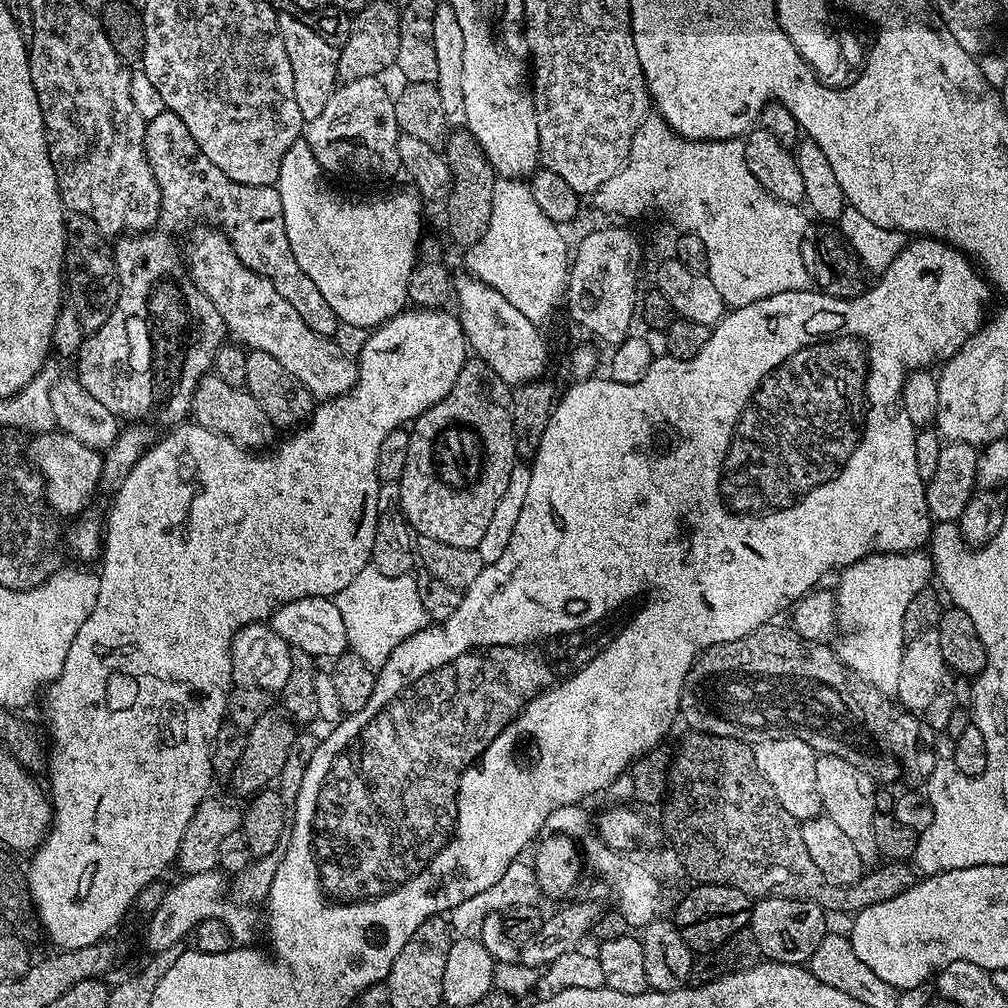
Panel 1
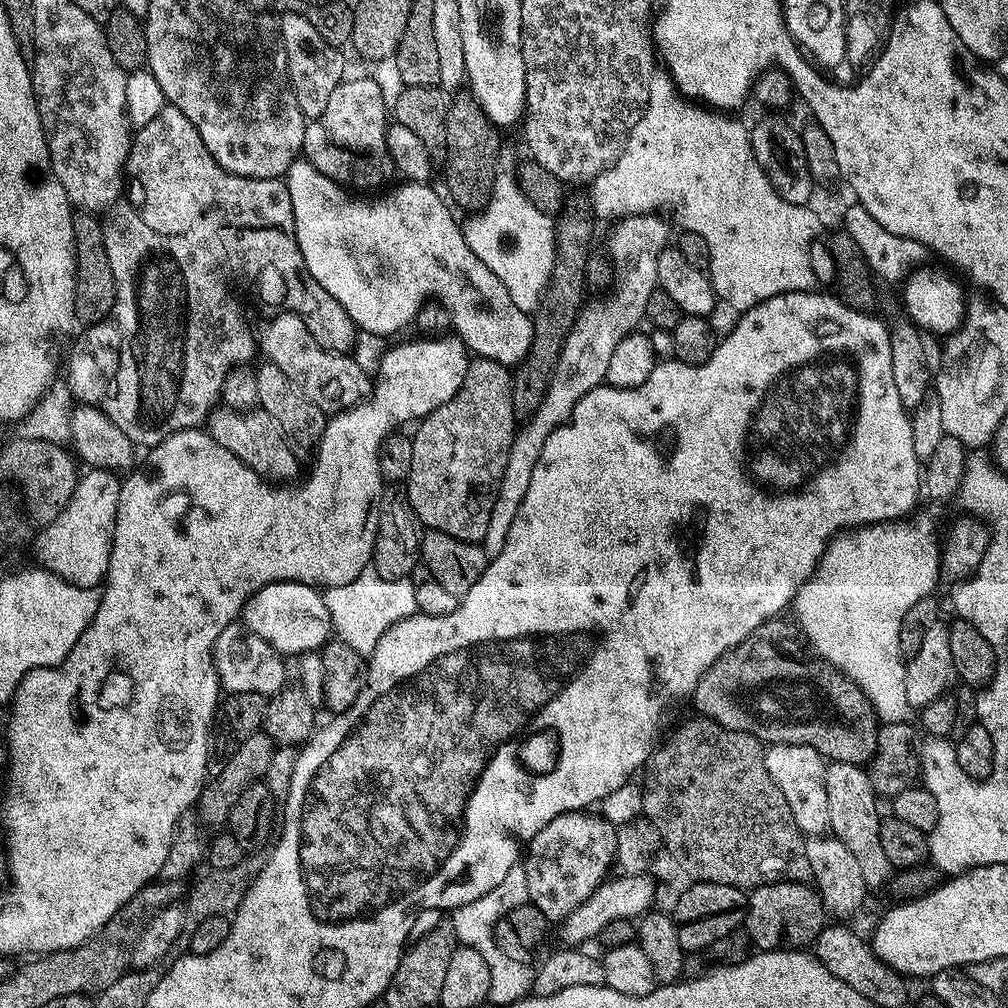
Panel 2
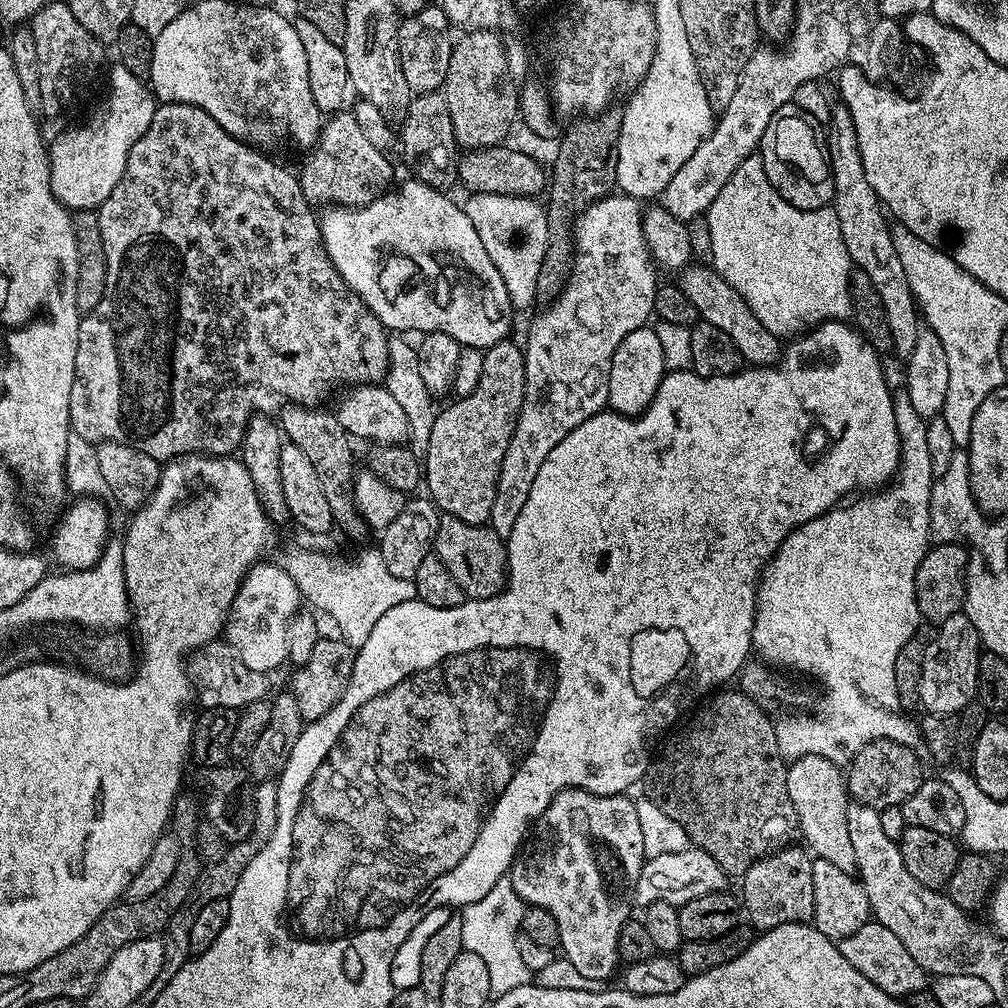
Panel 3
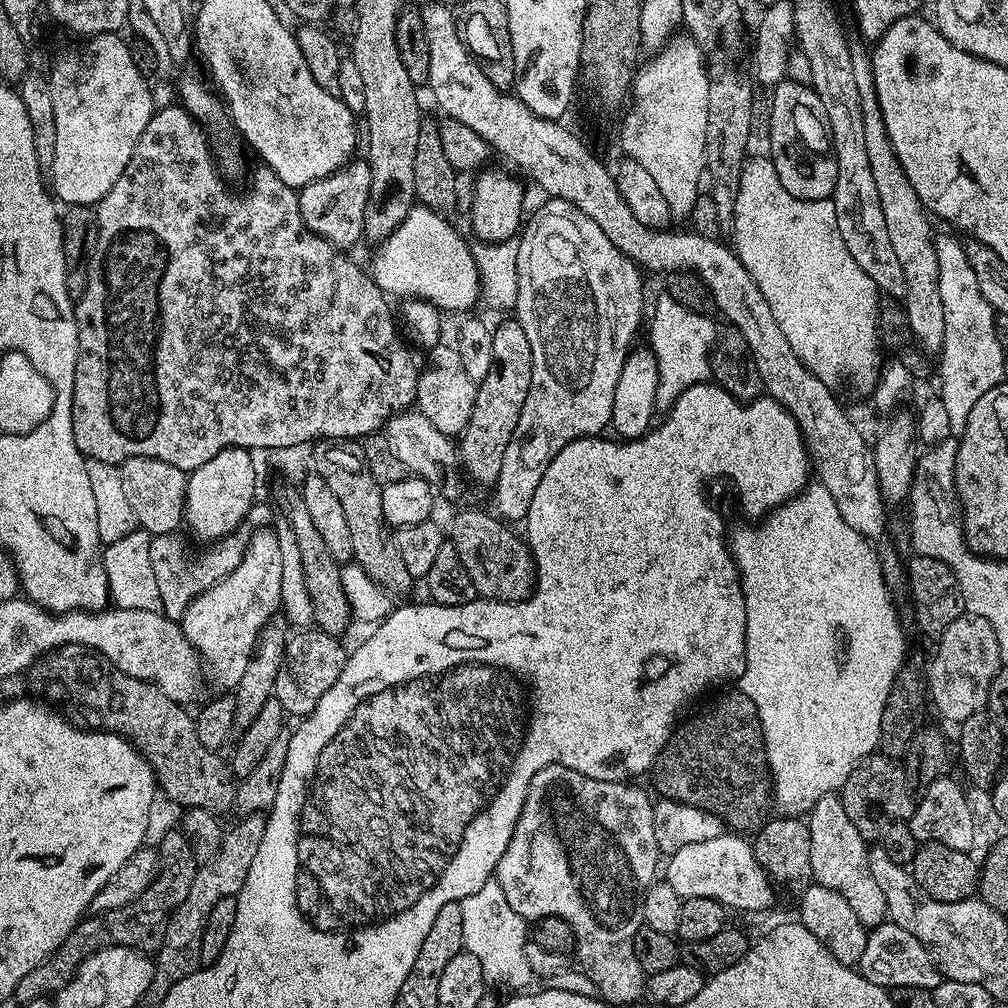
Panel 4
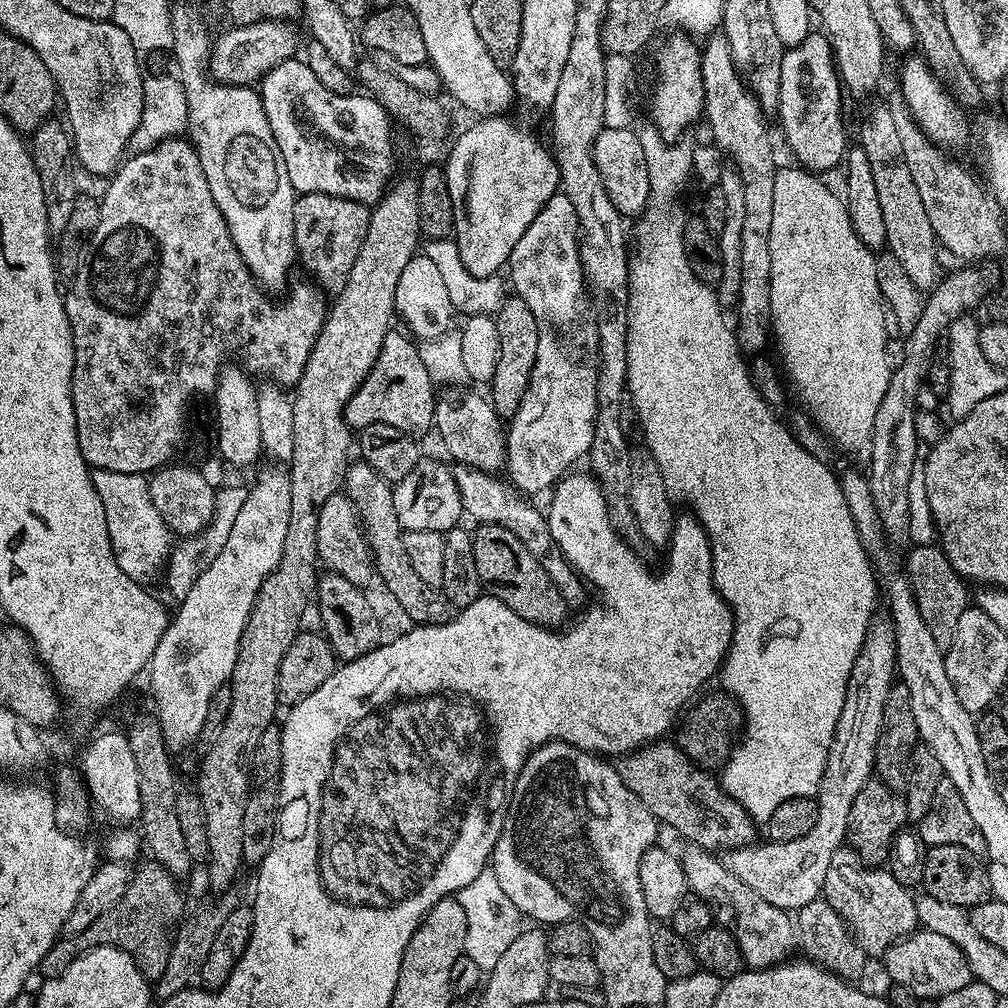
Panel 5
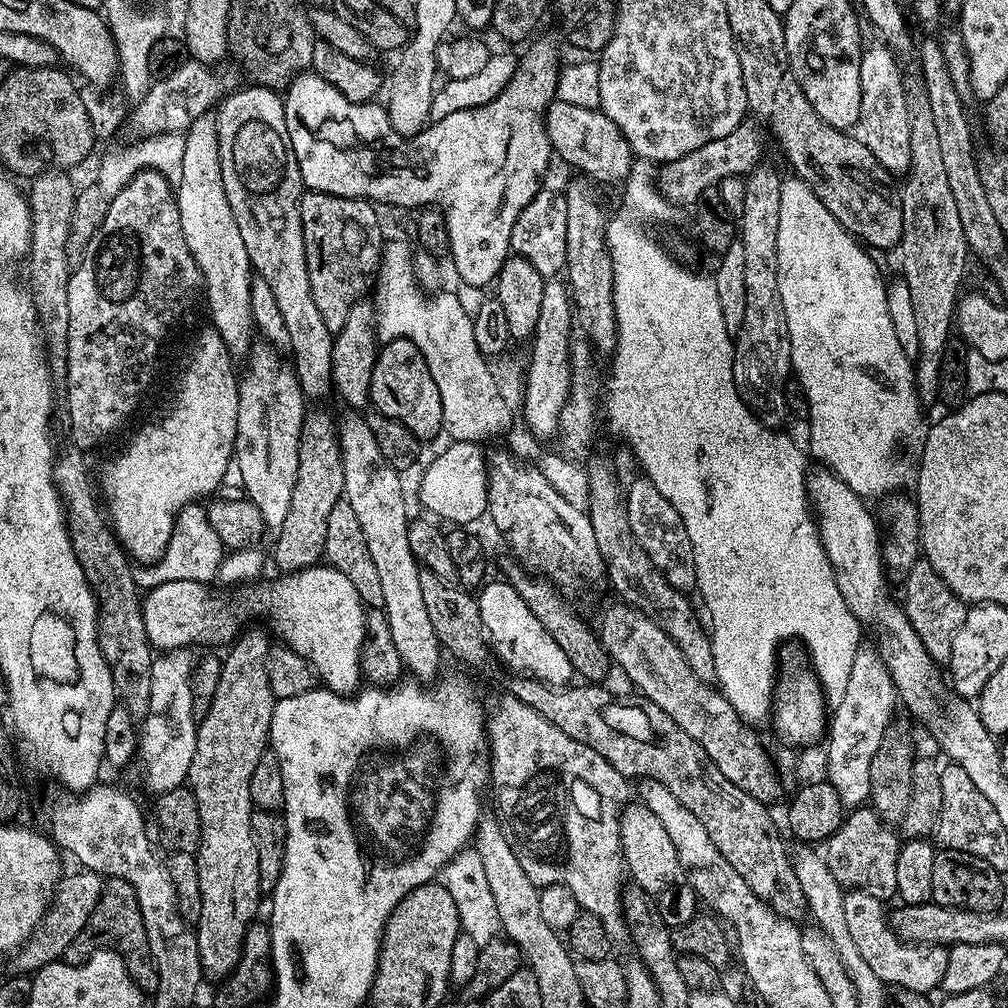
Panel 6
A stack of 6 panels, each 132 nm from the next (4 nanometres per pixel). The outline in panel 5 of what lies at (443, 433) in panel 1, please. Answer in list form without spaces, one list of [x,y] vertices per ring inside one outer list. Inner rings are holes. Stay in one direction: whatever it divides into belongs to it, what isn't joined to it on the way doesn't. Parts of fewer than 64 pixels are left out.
[[[509,296],[509,300],[505,299],[494,313],[498,326],[498,367],[494,369],[494,378],[490,382],[490,401],[501,418],[510,418],[518,410],[534,370],[534,358],[538,358],[538,322],[520,296]]]

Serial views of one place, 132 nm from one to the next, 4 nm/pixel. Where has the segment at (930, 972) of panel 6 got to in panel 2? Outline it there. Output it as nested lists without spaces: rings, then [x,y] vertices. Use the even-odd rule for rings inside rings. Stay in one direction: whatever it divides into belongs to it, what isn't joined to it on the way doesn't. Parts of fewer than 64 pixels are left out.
[[[773,744],[764,753],[766,770],[770,770],[770,778],[786,794],[786,806],[790,806],[790,814],[794,814],[794,822],[800,827],[805,837],[822,836],[831,829],[830,802],[826,799],[826,774],[828,769],[824,757],[805,744]]]

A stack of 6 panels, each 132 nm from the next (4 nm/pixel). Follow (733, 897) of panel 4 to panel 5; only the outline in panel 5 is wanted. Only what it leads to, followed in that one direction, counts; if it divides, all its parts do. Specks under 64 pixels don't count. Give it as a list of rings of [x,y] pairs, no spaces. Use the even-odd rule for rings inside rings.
[[[888,618],[873,619],[862,642],[862,650],[850,670],[845,701],[842,702],[841,716],[834,730],[820,783],[816,825],[802,838],[750,843],[745,848],[731,849],[723,857],[725,868],[742,878],[742,882],[746,882],[746,886],[750,886],[758,898],[764,898],[771,905],[785,910],[798,910],[806,906],[806,902],[821,899],[830,858],[834,858],[834,854],[841,849],[848,834],[850,806],[854,806],[858,790],[862,790],[862,786],[873,779],[882,714],[897,672],[892,621]]]

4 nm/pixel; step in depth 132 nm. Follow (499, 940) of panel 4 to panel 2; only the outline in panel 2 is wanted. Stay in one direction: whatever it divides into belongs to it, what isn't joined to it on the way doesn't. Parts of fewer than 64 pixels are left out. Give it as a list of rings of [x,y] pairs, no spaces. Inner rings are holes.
[[[517,862],[510,870],[506,870],[506,878],[502,878],[502,882],[494,886],[494,890],[482,894],[482,898],[474,898],[474,902],[466,902],[451,909],[450,919],[457,941],[465,948],[478,950],[478,954],[486,958],[486,966],[490,966],[490,990],[487,999],[489,1005],[511,1006],[514,1002],[525,999],[532,991],[533,965],[510,958],[510,954],[500,949],[496,941],[497,922],[503,916],[510,916],[516,907],[527,903],[529,899],[526,890],[526,870],[523,863]]]

